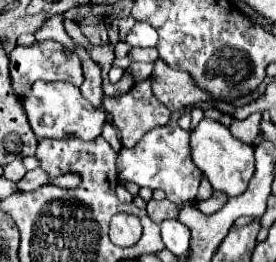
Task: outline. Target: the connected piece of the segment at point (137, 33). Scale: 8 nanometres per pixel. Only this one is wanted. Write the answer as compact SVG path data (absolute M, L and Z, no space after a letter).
M136 21L130 33L126 35L126 43L132 47L156 47L158 33L152 25L146 25L144 21Z

